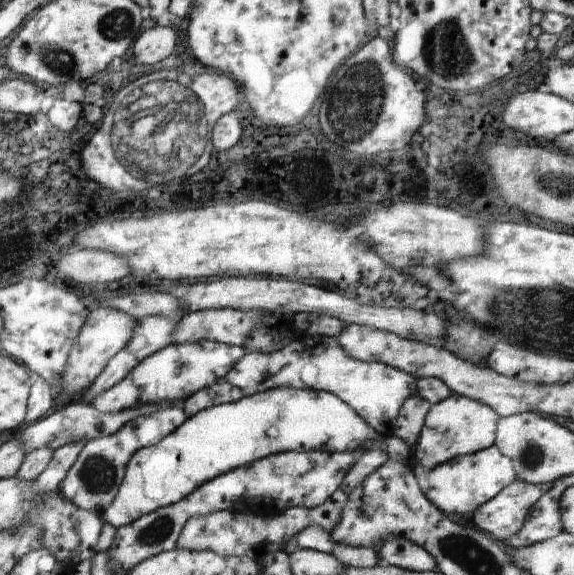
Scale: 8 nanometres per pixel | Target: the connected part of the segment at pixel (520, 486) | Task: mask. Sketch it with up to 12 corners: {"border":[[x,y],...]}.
{"border":[[519,478],[473,512],[503,541],[526,523],[554,483]]}

